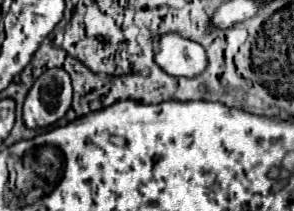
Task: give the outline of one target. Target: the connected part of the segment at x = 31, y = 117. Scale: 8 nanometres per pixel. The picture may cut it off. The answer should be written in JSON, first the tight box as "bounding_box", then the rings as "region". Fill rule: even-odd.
{"bounding_box":[23,68,71,128],"region":[[[51,68],[39,76],[23,104],[23,122],[27,128],[49,128],[57,124],[71,108],[71,80],[61,68]]]}

